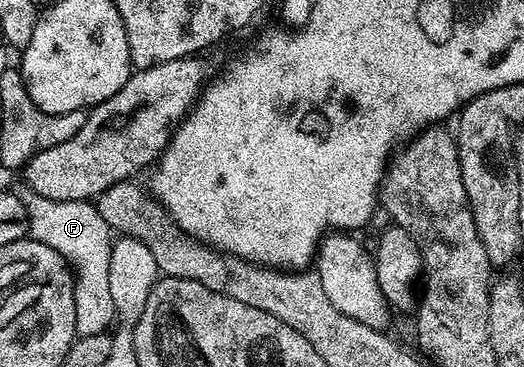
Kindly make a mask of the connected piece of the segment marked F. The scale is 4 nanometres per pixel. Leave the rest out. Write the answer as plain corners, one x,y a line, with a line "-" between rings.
29,193
24,198
28,210
28,234
42,244
54,248
74,271
74,320
79,336
105,333
116,321
114,300
110,297
110,252
114,232
98,216
91,201
50,200

